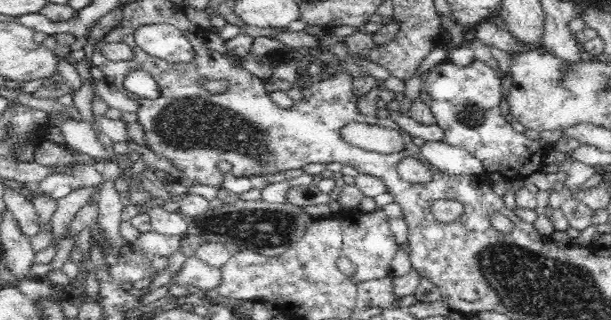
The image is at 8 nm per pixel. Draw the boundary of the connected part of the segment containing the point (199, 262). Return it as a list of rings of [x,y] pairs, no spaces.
[[[196,254],[186,258],[184,266],[174,279],[174,282],[184,289],[196,286],[202,291],[217,290],[220,281],[221,269],[208,265]]]

